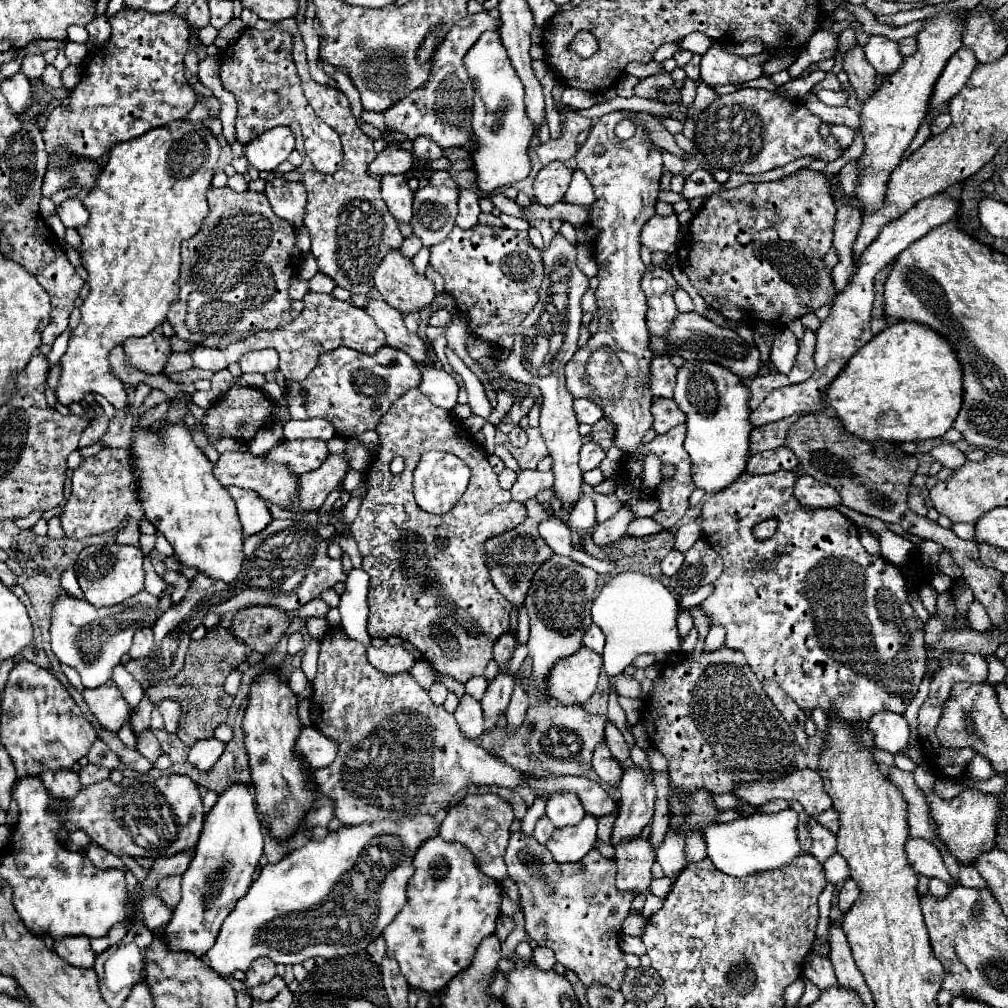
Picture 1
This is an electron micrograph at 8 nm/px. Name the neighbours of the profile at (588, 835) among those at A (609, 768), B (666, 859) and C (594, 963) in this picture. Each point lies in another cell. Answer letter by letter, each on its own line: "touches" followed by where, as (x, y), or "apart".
A: apart
B: apart
C: touches (568, 861)

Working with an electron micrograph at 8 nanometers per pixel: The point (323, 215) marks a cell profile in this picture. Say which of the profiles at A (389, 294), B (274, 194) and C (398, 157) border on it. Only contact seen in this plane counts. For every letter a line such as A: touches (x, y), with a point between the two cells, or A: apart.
A: touches (379, 266)
B: touches (307, 201)
C: touches (367, 169)

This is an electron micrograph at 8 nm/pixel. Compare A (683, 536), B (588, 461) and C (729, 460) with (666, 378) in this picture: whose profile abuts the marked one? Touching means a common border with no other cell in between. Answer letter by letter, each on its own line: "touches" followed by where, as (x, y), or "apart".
A: apart
B: apart
C: touches (676, 382)

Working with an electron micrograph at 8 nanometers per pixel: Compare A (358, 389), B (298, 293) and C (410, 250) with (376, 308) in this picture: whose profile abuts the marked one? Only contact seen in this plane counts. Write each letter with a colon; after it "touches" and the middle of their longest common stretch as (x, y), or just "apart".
A: touches (401, 351)
B: apart
C: apart

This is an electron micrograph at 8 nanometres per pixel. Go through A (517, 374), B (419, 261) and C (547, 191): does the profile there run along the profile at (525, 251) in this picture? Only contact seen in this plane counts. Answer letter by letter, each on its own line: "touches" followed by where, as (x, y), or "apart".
A: touches (535, 302)
B: touches (428, 256)
C: apart

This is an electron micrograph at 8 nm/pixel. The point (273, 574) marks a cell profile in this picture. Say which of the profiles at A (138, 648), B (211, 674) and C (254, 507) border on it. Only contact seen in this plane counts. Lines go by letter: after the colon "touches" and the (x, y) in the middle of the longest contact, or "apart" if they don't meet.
A: touches (151, 650)
B: touches (178, 673)
C: touches (259, 530)

